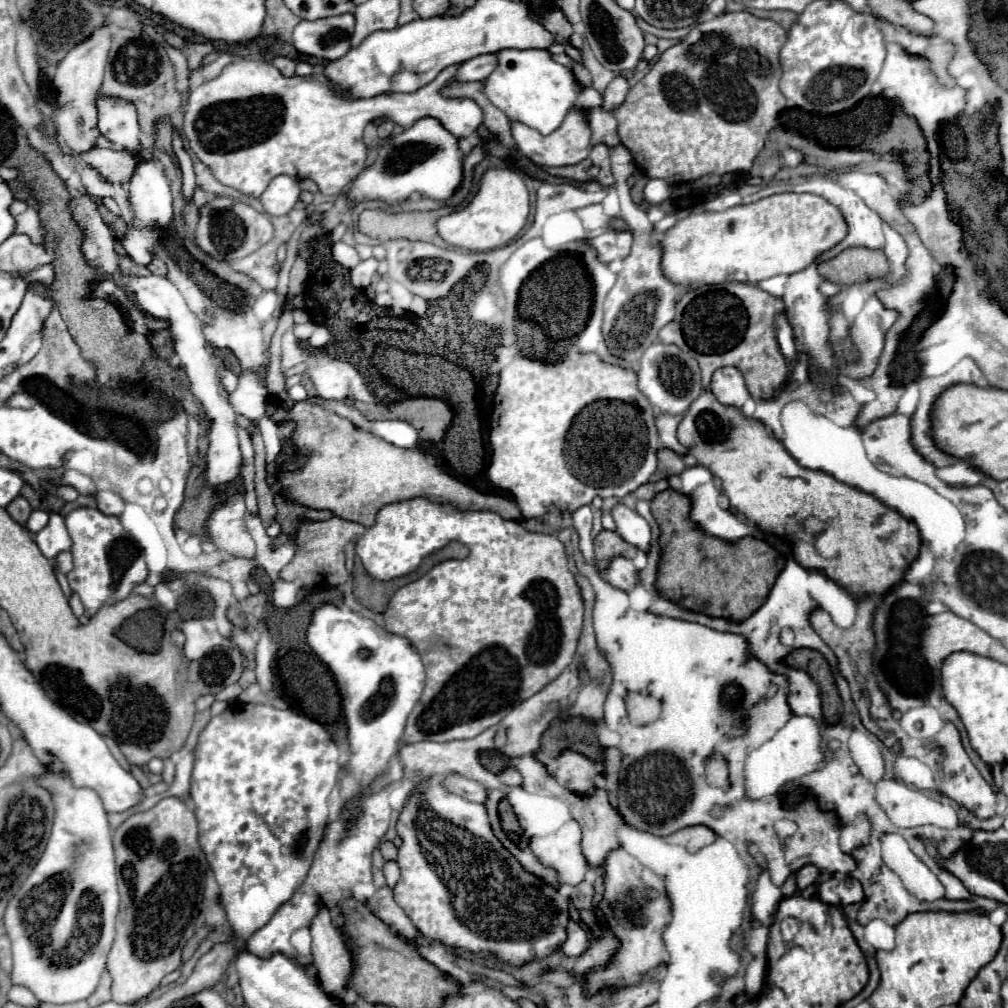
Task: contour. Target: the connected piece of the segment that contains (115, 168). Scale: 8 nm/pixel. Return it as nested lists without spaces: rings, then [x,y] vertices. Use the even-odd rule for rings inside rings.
[[[93,148],[89,152],[79,154],[81,162],[87,162],[91,168],[95,168],[105,182],[115,182],[115,184],[127,184],[133,176],[133,168],[145,160],[145,156],[137,154],[133,156],[131,152],[125,150],[111,150],[111,148]]]

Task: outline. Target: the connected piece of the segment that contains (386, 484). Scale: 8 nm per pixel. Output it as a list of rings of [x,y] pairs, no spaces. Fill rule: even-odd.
[[[299,402],[293,410],[273,408],[271,418],[275,422],[293,418],[299,428],[295,430],[293,444],[309,454],[309,462],[297,472],[279,472],[279,484],[285,488],[287,496],[303,506],[317,510],[331,510],[335,516],[363,524],[365,528],[373,526],[377,512],[385,504],[397,504],[411,498],[427,498],[433,502],[453,504],[465,510],[491,510],[505,520],[525,520],[517,502],[513,498],[503,498],[497,494],[483,494],[435,464],[431,454],[425,454],[421,448],[399,448],[393,446],[371,432],[355,428],[349,420],[309,402]]]

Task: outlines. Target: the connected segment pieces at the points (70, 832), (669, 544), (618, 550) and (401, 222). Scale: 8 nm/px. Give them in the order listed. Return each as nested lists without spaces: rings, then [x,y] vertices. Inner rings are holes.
[[[51,770],[39,780],[39,784],[43,784],[53,794],[55,824],[43,856],[5,910],[3,924],[13,950],[11,980],[13,984],[29,988],[41,1002],[71,1004],[77,1000],[87,1000],[95,992],[99,978],[105,972],[105,960],[115,934],[119,894],[111,826],[107,822],[107,812],[103,810],[101,798],[93,790],[75,788],[67,776],[55,774]]]
[[[667,488],[653,498],[651,512],[661,528],[663,558],[659,564],[657,588],[663,596],[689,610],[699,610],[709,616],[725,616],[737,622],[751,616],[765,602],[777,576],[785,568],[785,556],[773,546],[753,536],[729,542],[705,534],[689,516],[689,496],[673,488]]]
[[[603,530],[595,538],[595,556],[597,556],[599,568],[605,568],[605,564],[609,564],[613,556],[635,558],[635,554],[637,554],[637,548],[633,548],[631,544],[625,544],[625,540],[621,540],[621,536],[617,536],[615,532]]]
[[[363,210],[359,214],[359,232],[377,238],[379,242],[387,240],[423,240],[439,244],[437,220],[445,210],[433,212],[397,212],[389,214],[383,210]]]

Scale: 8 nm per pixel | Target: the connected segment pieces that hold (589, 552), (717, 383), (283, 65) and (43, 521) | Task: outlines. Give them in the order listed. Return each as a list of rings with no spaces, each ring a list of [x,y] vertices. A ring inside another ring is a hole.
[[[585,504],[585,506],[581,506],[581,508],[577,508],[577,510],[573,512],[573,526],[575,526],[575,530],[579,532],[579,548],[581,548],[583,556],[585,556],[589,562],[597,564],[597,562],[595,562],[595,556],[593,556],[593,540],[591,540],[593,510],[591,510],[589,504]]]
[[[721,368],[713,374],[713,382],[709,386],[717,400],[725,406],[741,408],[745,400],[749,400],[749,390],[745,386],[745,380],[737,368]]]
[[[277,56],[277,58],[271,60],[271,64],[273,64],[275,68],[279,68],[279,72],[281,72],[283,76],[293,76],[293,74],[295,74],[295,62],[293,62],[291,58]]]
[[[33,510],[29,520],[27,520],[27,530],[29,532],[39,532],[47,526],[47,520],[49,520],[49,514],[45,510]]]

